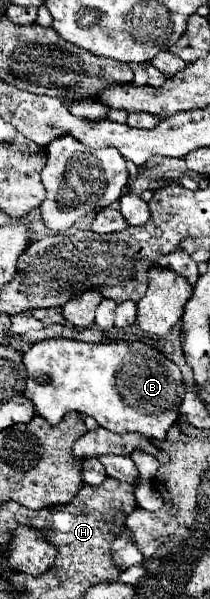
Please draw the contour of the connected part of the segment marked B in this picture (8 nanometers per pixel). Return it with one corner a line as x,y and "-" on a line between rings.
54,338
32,344
24,352
22,362
28,374
24,396
34,402
38,416
46,418
52,426
66,412
74,410
94,418
110,432
138,432
146,438
162,440
178,420
178,404
184,398
180,368
142,342
88,344

